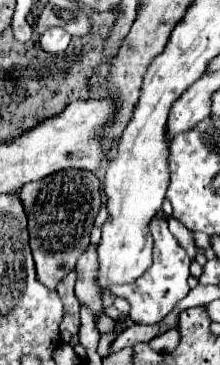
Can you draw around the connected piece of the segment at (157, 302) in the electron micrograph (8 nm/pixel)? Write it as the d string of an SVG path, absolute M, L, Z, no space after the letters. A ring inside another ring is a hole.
M152 220L150 232L154 236L154 252L152 252L152 266L144 276L140 276L134 284L122 284L122 286L110 286L110 294L126 298L130 302L130 314L128 318L134 324L156 324L160 322L188 292L188 276L190 276L190 258L186 250L178 244L178 240L168 230L168 220Z

